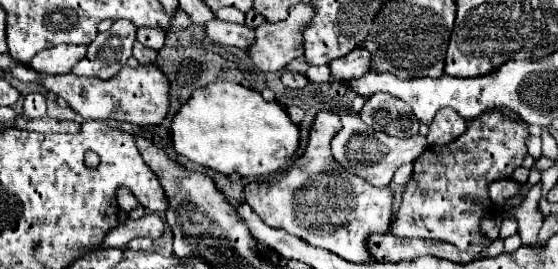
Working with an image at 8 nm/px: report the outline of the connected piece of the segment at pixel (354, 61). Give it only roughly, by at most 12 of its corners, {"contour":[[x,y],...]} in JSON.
{"contour":[[355,48],[329,64],[337,80],[369,72],[369,50]]}

